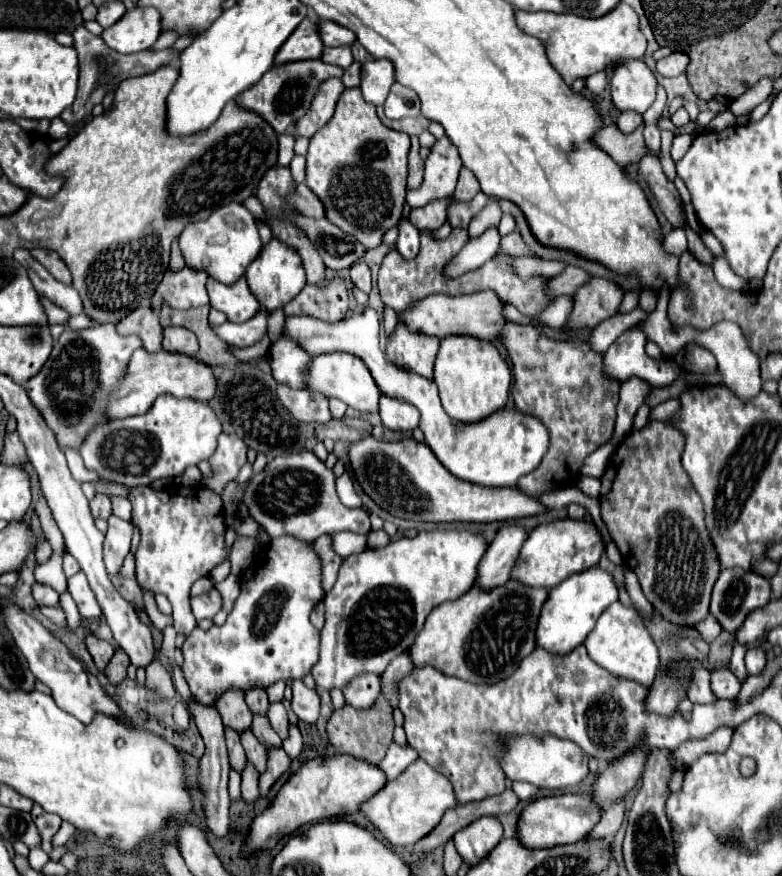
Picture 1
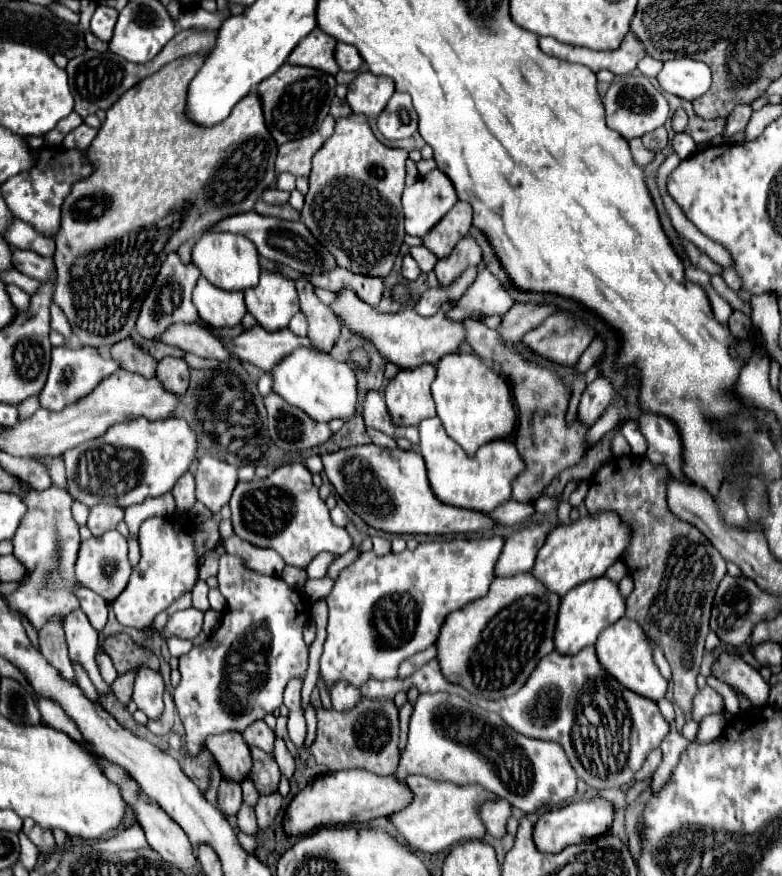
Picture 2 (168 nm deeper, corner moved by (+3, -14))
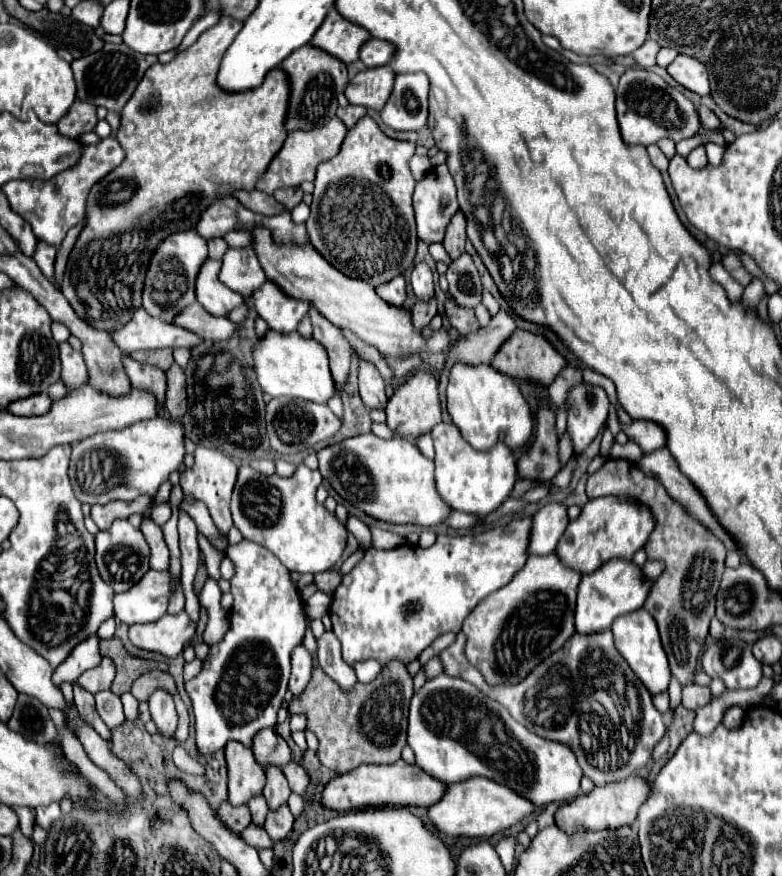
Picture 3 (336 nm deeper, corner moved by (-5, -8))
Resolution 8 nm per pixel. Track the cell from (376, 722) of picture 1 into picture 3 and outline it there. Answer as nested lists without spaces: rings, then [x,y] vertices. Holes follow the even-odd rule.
[[[391,662],[381,670],[381,674],[369,684],[357,684],[353,690],[341,690],[319,666],[313,670],[313,678],[305,692],[293,702],[289,702],[291,714],[305,712],[309,718],[309,728],[319,738],[319,760],[325,768],[343,774],[361,764],[393,764],[401,758],[401,750],[407,744],[407,714],[409,714],[409,700],[413,696],[413,678],[407,674],[407,668],[401,662]]]

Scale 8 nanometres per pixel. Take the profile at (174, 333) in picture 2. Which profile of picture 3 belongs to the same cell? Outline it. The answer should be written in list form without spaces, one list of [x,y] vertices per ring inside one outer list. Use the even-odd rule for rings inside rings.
[[[137,310],[131,322],[127,322],[117,334],[111,334],[117,346],[131,354],[135,350],[155,350],[155,348],[193,348],[203,342],[199,334],[193,334],[187,328],[175,326],[173,322],[163,322],[159,318],[151,318],[145,310]]]

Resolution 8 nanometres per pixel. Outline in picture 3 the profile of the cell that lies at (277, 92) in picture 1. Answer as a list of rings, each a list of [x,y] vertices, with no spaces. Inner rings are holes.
[[[303,46],[301,50],[297,50],[297,54],[291,54],[289,58],[285,58],[285,62],[281,62],[281,70],[287,74],[289,78],[289,86],[291,86],[291,94],[289,94],[289,106],[287,106],[287,118],[285,118],[285,130],[293,132],[293,130],[315,130],[325,126],[325,122],[329,122],[329,118],[335,116],[337,110],[337,96],[345,90],[349,78],[347,78],[347,66],[329,56],[323,50],[309,46]]]

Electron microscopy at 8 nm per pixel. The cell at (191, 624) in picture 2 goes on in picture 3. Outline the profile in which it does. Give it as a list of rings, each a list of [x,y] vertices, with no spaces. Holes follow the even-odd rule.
[[[185,610],[171,616],[165,614],[157,622],[129,626],[129,640],[143,650],[159,652],[167,658],[175,658],[183,652],[183,646],[195,636],[197,624]]]

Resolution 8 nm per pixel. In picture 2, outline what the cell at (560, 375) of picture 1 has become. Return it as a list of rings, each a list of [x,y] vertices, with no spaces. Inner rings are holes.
[[[465,318],[463,324],[465,342],[471,346],[471,350],[481,360],[495,358],[513,386],[513,396],[519,410],[519,430],[515,436],[515,446],[519,456],[525,460],[525,472],[521,472],[521,476],[517,476],[517,480],[513,482],[513,500],[533,504],[561,470],[577,464],[587,452],[583,444],[587,428],[581,426],[579,420],[575,420],[571,426],[565,426],[565,408],[569,404],[571,392],[557,380],[557,376],[549,368],[539,368],[537,364],[523,360],[511,346],[505,346],[499,340],[497,330],[487,328],[483,322]]]

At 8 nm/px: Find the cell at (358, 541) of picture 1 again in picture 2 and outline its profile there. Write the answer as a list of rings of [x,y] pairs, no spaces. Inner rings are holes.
[[[321,552],[321,554],[307,566],[307,578],[323,578],[325,572],[327,572],[327,568],[329,568],[329,564],[331,564],[333,560],[335,560],[333,554]]]

